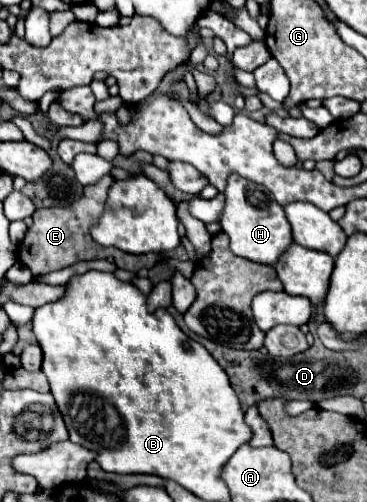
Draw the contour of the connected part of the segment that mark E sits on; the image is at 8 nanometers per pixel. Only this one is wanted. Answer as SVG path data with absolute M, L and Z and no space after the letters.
M104 176L96 184L84 186L84 194L76 202L72 202L72 206L42 208L42 210L34 212L34 216L32 216L34 222L28 228L24 240L16 248L18 260L32 270L34 278L48 274L48 272L54 272L54 270L60 270L60 268L66 268L66 266L72 266L74 262L80 262L80 260L100 260L100 258L104 258L104 260L112 260L118 268L124 268L128 272L140 270L140 266L152 268L162 260L162 256L156 254L156 252L134 256L134 254L126 254L126 252L116 250L116 248L102 248L102 246L92 242L90 226L94 226L98 216L104 212L104 202L106 202L106 196L108 196L112 182L114 182L112 176Z

